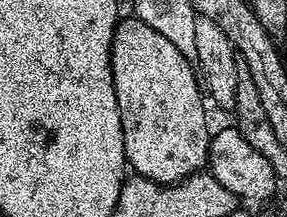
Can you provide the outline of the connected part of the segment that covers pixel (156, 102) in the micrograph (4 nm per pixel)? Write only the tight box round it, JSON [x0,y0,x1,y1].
[112,17,208,184]

